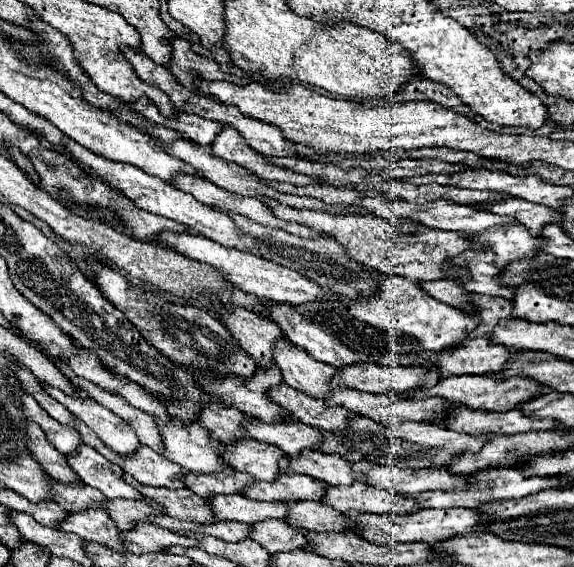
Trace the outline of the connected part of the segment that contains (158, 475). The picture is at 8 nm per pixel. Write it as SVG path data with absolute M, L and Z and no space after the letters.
M79 421L75 425L75 429L79 431L83 443L87 443L89 447L93 447L95 451L99 451L103 457L107 457L111 463L119 465L125 473L133 475L139 483L143 485L153 485L153 487L185 487L183 481L179 479L185 471L183 467L171 463L169 459L163 459L163 455L155 453L151 447L141 445L135 453L131 455L119 455L115 451L111 451L109 447L105 447L99 437L83 423Z

